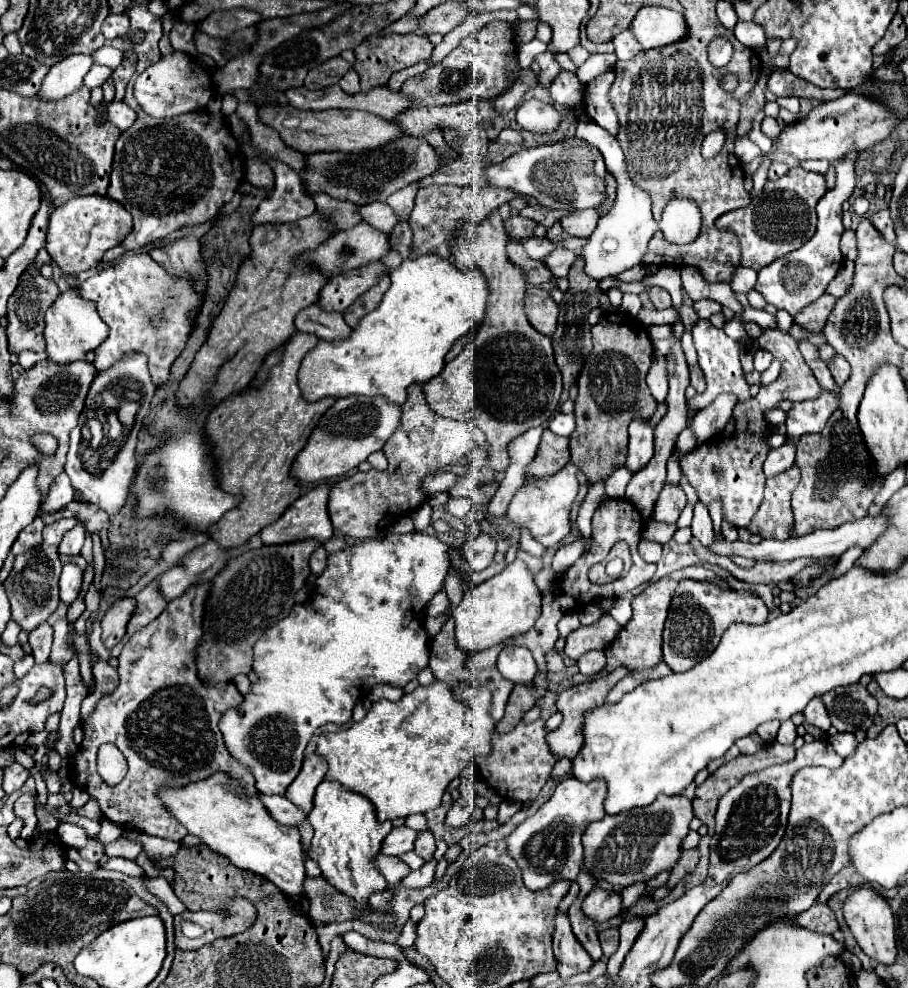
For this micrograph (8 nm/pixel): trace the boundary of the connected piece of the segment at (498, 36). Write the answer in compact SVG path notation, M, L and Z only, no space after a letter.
M491 21L473 35L465 37L441 63L427 69L423 75L415 75L401 87L405 95L413 97L417 107L425 105L451 105L465 99L495 99L509 89L505 61L507 55L515 51L513 31L515 23L507 25L501 21Z

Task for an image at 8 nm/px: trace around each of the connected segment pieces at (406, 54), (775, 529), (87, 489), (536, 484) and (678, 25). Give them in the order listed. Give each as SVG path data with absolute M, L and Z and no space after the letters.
M393 33L393 35L371 35L371 37L367 37L359 47L355 47L357 61L355 61L353 69L361 77L361 91L367 93L369 89L373 89L377 85L385 85L395 71L411 67L423 59L429 59L433 53L433 47L435 45L429 41L429 37L419 35L419 33L411 33L411 35Z
M791 467L765 483L765 499L749 523L751 533L759 533L763 539L785 541L791 537L793 513L791 493L799 483L799 469Z
M85 417L79 421L79 425L71 431L71 449L67 453L67 463L65 463L65 473L69 475L73 487L83 495L85 501L101 507L105 513L109 515L117 515L125 501L127 501L127 495L129 495L129 485L131 485L131 479L135 475L135 445L131 445L131 451L117 451L115 459L111 459L111 465L85 465L83 459L81 459L81 427L85 425Z
M569 461L559 473L539 479L539 481L529 481L525 483L515 497L509 503L507 509L507 517L517 523L519 527L527 527L531 531L531 535L543 543L545 547L553 547L557 545L561 539L565 539L571 531L571 521L569 521L569 513L573 509L573 501L579 495L581 483L579 483L579 465L575 465L575 461Z
M651 5L639 9L629 31L643 49L659 49L685 35L685 19L677 11Z

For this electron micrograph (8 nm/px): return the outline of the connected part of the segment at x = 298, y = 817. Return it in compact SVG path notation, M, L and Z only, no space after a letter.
M263 795L261 799L263 799L263 805L269 809L269 813L273 815L273 819L283 823L283 825L297 827L299 823L303 823L307 819L307 815L295 803L291 803L287 797L279 797L279 795L267 797L267 795Z

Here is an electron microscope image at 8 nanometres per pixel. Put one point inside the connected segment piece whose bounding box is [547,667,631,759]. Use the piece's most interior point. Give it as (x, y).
(565, 741)

